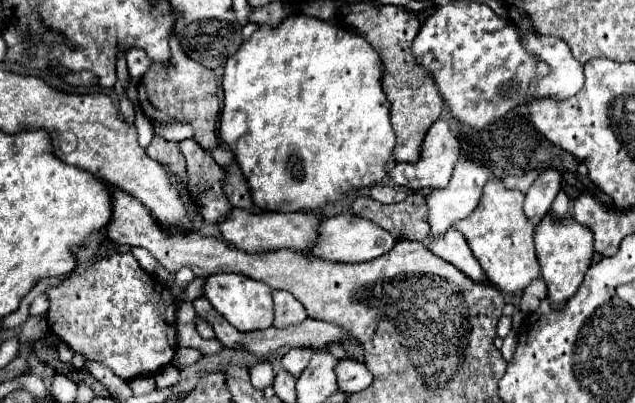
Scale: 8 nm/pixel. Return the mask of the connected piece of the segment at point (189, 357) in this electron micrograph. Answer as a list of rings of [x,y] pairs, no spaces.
[[[179,347],[173,365],[175,365],[179,371],[183,371],[183,369],[191,367],[193,363],[197,363],[199,357],[201,357],[201,353],[199,353],[197,349],[183,349],[183,347]]]

